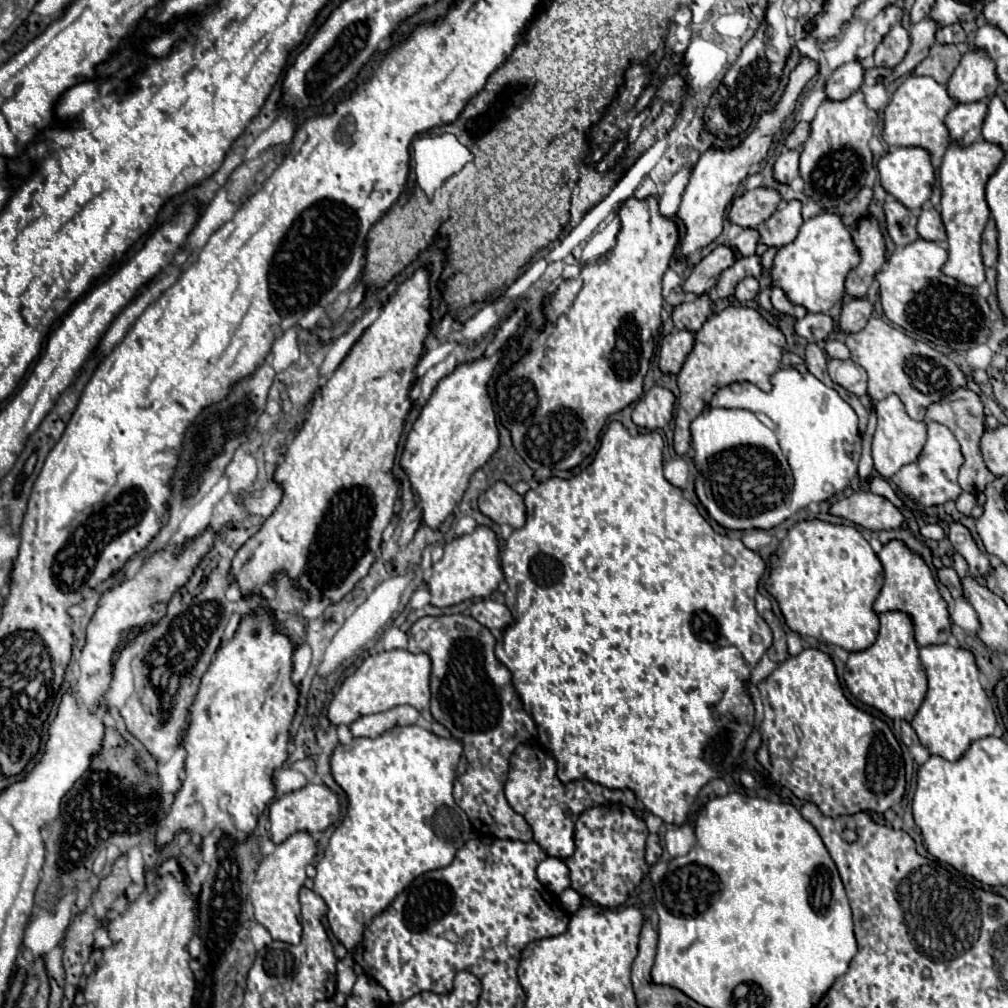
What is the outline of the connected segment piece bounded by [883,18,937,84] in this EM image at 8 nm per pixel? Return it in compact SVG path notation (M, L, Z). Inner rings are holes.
M923 18L921 22L913 24L913 28L911 28L911 32L909 32L909 34L911 34L911 48L909 48L905 60L903 60L903 62L893 70L893 74L887 76L883 82L889 84L889 82L893 82L895 78L913 72L915 66L929 54L931 46L935 44L935 32L937 32L937 22L931 20L931 18Z

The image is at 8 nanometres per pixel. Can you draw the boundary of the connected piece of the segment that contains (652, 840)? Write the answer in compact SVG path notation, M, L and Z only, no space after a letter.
M649 834L647 838L647 864L653 866L661 856L661 846L659 846L659 838L655 834Z

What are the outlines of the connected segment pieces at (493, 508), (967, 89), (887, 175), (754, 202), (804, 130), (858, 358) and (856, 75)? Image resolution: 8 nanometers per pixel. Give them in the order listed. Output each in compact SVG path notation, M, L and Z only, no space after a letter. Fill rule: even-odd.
M495 482L479 496L479 510L497 524L509 524L513 528L525 524L523 496L505 482Z
M971 46L951 74L947 90L957 102L969 102L991 98L997 86L999 78L995 72L995 62L987 54L987 50Z
M909 146L909 148L895 148L889 154L885 154L879 162L879 174L883 188L893 194L897 200L901 200L909 210L919 210L923 202L931 198L931 190L935 184L935 172L931 166L931 154L925 148Z
M759 186L755 190L743 192L739 198L733 200L729 218L731 222L743 228L757 228L763 220L767 220L775 212L779 202L781 202L781 196L777 190Z
M799 122L799 124L793 128L793 132L785 138L785 146L799 150L799 148L803 146L803 142L809 138L809 132L811 132L811 124Z
M871 318L863 330L849 334L845 346L851 350L851 360L867 370L869 398L879 402L885 398L885 392L895 392L913 420L923 420L925 410L933 402L939 402L947 392L953 394L959 388L967 388L965 372L951 358L921 340L909 338L881 318Z
M853 60L843 64L841 68L837 68L829 80L827 80L827 96L831 100L845 100L849 98L853 92L857 92L863 84L863 74L865 68L861 64L861 60Z

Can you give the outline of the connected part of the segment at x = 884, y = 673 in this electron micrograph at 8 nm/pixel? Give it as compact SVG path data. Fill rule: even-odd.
M899 610L883 612L879 618L881 618L881 628L877 640L869 648L849 654L843 678L851 694L857 696L861 702L881 710L893 720L911 722L927 692L927 676L919 660L913 622L909 614Z

